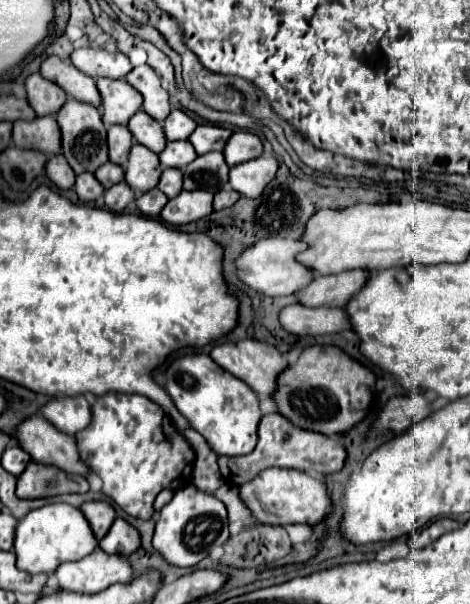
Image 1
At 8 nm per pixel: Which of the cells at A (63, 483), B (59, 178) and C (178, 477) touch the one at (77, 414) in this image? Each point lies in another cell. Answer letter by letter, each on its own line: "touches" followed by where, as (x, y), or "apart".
A: apart
B: apart
C: touches (88, 424)

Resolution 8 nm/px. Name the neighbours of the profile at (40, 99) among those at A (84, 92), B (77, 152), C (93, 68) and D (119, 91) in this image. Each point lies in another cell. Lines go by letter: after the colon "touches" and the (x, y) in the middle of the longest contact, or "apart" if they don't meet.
A: touches (53, 82)
B: touches (62, 106)
C: apart
D: apart

